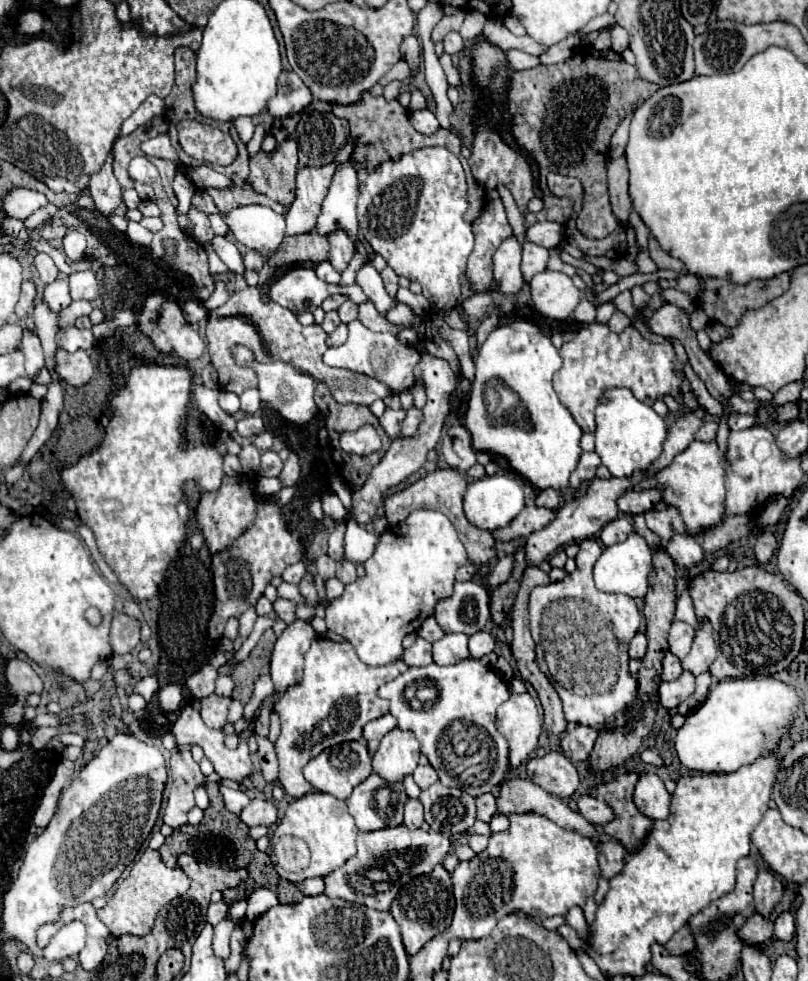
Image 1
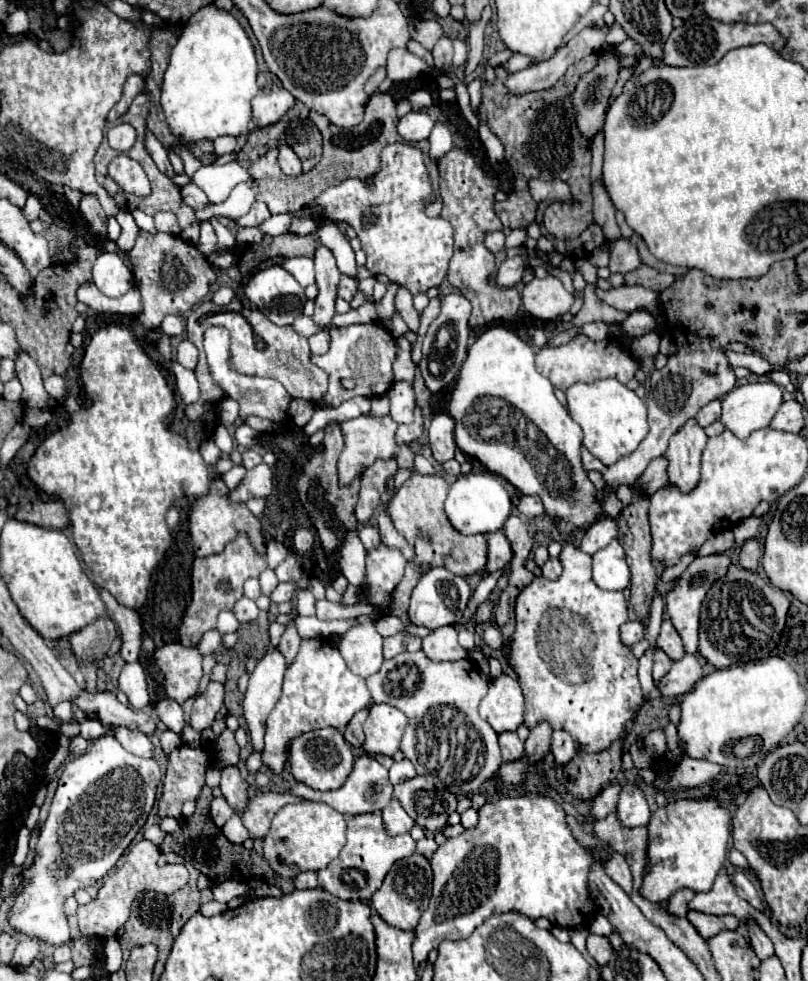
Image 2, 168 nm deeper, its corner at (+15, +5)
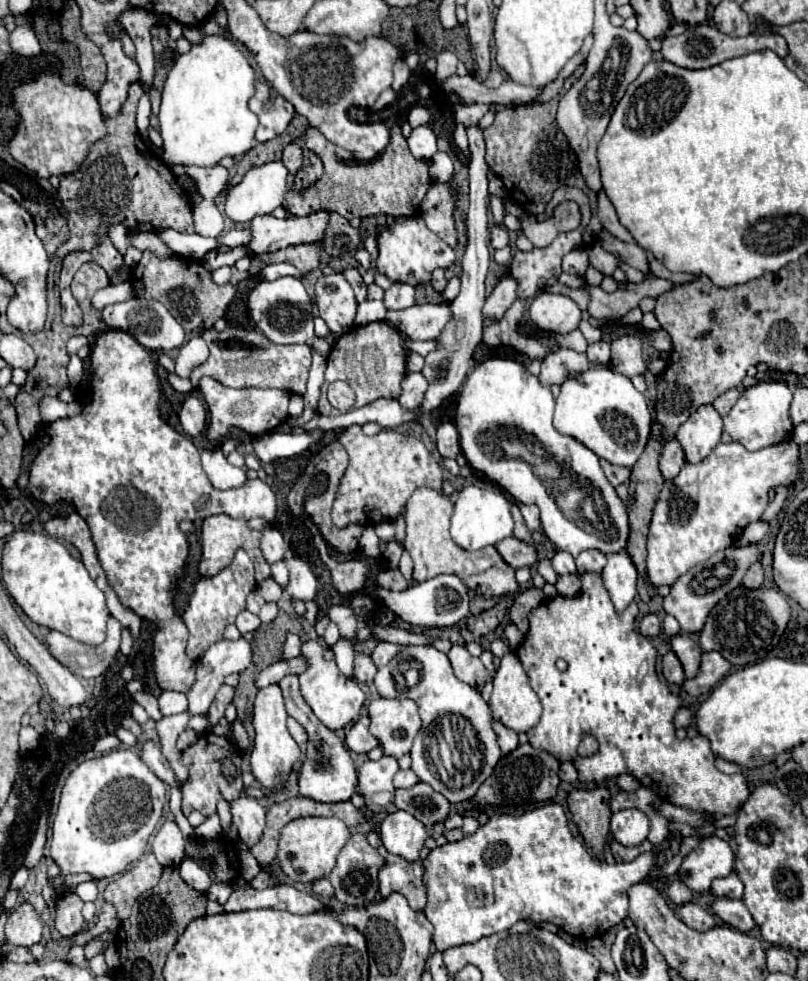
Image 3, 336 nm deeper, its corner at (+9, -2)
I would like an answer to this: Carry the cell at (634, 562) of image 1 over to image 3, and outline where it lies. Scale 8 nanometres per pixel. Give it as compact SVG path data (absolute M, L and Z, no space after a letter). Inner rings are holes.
M624 550L608 556L608 564L602 570L602 580L614 608L622 612L636 596L636 568Z

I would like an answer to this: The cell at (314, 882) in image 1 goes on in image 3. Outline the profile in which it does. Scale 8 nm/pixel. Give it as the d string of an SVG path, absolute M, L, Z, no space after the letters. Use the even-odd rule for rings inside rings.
M320 878L320 880L316 880L316 882L312 884L312 892L314 892L314 896L324 898L324 900L334 898L334 888L330 886L330 880L328 880L328 878Z

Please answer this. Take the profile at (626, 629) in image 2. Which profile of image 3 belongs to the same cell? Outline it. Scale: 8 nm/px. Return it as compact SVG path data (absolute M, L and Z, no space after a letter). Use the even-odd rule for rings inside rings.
M646 614L640 622L640 634L642 636L648 636L648 638L654 638L660 634L660 620L656 614Z

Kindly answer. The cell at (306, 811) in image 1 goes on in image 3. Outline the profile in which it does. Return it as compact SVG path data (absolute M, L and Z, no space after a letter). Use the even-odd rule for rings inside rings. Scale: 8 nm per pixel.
M296 818L286 824L280 832L278 846L278 862L286 876L294 882L314 882L318 878L326 878L334 868L336 856L346 846L350 838L350 830L340 818Z

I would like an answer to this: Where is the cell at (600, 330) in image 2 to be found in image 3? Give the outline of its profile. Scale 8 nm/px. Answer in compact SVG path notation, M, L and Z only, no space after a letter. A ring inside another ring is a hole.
M604 340L594 342L594 344L588 346L586 356L590 358L590 362L596 362L596 364L602 364L602 366L608 366L608 362L610 362L610 344L604 342Z

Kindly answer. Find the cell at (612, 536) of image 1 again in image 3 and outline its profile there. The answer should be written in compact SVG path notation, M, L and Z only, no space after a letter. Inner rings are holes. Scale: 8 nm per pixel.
M586 550L576 558L578 574L586 574L586 572L600 574L604 566L606 566L606 556L602 552L598 552L598 550Z

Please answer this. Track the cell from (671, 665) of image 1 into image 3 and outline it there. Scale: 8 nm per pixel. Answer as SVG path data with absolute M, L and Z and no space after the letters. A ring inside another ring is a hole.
M668 652L664 654L662 658L662 674L668 682L672 684L682 684L686 678L684 678L684 670L682 670L682 664L678 662L676 654L674 652Z

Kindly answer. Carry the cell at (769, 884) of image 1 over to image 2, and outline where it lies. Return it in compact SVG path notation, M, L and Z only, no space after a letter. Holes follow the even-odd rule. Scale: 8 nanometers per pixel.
M746 919L746 927L748 927L748 935L750 935L750 945L754 947L756 955L760 959L766 959L770 955L774 955L774 943L770 941L770 937L760 929L756 919Z

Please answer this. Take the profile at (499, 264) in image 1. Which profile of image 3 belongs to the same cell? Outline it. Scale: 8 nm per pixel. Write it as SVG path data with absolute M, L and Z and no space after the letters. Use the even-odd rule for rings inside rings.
M492 226L490 228L490 244L492 248L504 248L508 244L508 230L506 226Z

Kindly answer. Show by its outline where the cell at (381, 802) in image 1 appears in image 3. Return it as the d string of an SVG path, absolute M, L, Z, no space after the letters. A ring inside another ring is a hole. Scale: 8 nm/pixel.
M382 756L372 762L366 760L358 770L358 792L364 796L366 806L372 812L386 812L394 802L394 786L392 778L400 770L398 758Z

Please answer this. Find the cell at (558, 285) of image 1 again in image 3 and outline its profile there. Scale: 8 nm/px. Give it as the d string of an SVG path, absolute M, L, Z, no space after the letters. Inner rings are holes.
M538 292L530 306L530 318L546 332L568 334L578 328L582 312L578 304L568 296Z

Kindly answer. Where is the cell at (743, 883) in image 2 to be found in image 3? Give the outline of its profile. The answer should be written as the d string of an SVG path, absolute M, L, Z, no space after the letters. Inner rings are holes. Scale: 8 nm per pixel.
M732 872L726 878L716 878L710 886L710 894L714 898L742 898L742 882L740 878Z

